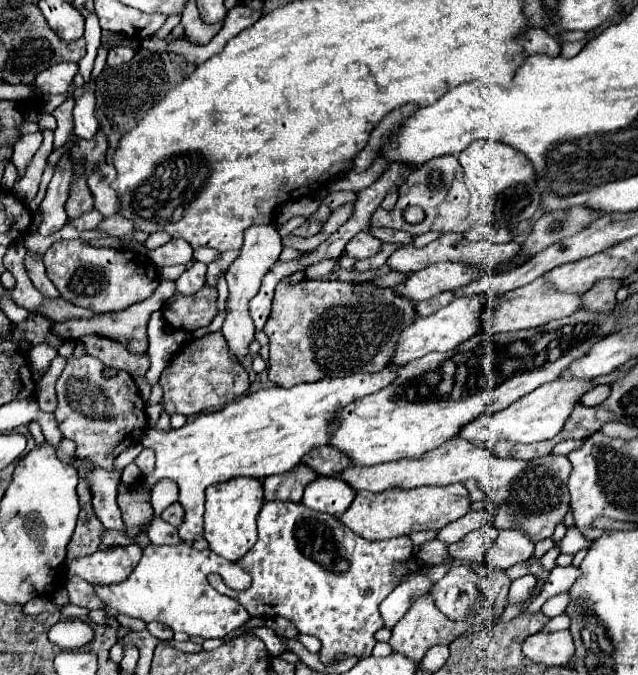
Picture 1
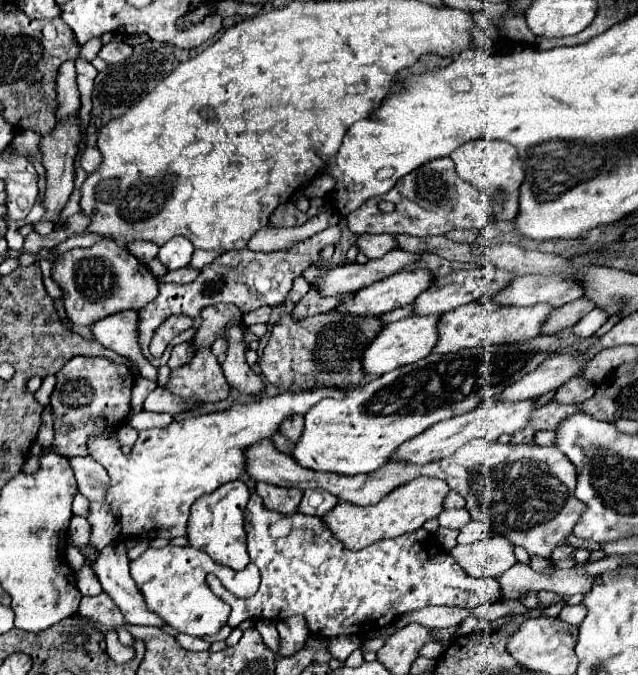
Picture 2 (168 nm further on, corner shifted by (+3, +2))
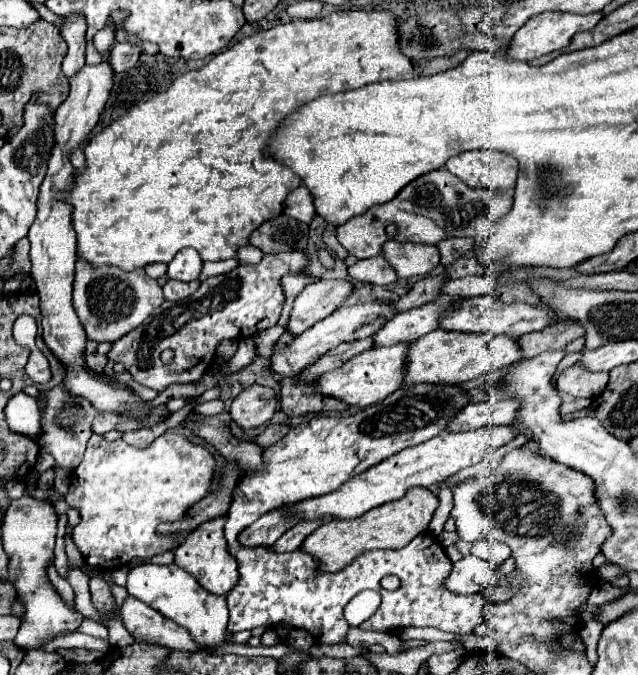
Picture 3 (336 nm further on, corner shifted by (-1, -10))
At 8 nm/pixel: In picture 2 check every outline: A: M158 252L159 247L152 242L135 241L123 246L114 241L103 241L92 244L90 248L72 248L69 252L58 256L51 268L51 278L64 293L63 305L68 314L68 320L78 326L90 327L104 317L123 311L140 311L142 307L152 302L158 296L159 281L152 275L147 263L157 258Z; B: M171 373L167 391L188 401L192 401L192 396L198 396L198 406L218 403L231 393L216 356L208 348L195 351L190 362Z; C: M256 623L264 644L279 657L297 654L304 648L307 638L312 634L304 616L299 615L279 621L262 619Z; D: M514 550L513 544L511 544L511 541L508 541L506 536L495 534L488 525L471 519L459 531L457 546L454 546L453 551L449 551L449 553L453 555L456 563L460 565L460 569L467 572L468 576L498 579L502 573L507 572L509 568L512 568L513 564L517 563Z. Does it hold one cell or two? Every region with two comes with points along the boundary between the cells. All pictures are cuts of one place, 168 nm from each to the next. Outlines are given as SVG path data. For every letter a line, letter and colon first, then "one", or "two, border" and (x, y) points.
A: two, border (126, 246), (135, 257), (146, 264)
B: one
C: two, border (277, 621), (276, 628), (279, 635), (278, 655)
D: two, border (495, 534), (481, 541), (457, 544)

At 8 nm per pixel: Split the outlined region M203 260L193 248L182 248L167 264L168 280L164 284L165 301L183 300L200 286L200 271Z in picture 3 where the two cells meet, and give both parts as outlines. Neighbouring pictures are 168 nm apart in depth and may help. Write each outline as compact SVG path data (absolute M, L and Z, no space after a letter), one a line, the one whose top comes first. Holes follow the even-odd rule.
M189 247L182 248L167 264L168 279L186 282L197 280L200 277L202 266L203 260L197 250Z
M168 279L163 287L165 301L183 300L183 298L186 298L196 292L200 283L200 279L189 280L188 282Z

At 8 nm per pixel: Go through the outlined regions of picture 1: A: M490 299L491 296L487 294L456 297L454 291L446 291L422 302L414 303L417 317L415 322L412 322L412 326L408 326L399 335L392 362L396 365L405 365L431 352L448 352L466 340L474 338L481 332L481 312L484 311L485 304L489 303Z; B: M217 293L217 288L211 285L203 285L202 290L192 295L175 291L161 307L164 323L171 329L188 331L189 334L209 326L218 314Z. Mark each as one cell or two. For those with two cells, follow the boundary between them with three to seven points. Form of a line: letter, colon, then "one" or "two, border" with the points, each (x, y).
A: two, border (455, 296), (450, 302), (429, 315), (419, 314), (417, 316)
B: one

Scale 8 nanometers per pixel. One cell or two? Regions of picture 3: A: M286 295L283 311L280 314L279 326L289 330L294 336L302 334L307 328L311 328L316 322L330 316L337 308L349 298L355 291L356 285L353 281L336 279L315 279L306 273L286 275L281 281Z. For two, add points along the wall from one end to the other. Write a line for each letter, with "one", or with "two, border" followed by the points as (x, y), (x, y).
A: two, border (315, 280), (308, 283), (295, 298), (286, 329)

